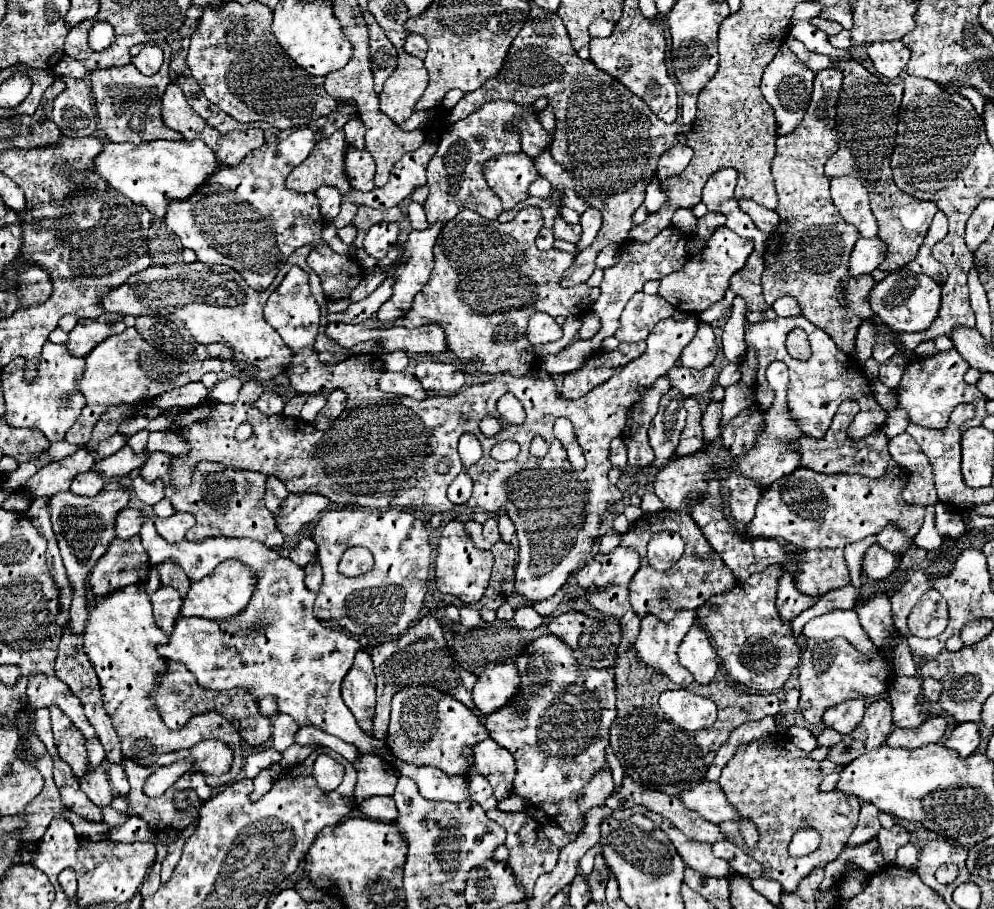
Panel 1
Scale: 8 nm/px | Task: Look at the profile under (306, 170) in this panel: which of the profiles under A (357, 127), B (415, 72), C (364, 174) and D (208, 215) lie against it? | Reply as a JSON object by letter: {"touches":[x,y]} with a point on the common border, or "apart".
{"A":{"touches":[345,137]},"B":"apart","C":{"touches":[345,170]},"D":{"touches":[292,170]}}

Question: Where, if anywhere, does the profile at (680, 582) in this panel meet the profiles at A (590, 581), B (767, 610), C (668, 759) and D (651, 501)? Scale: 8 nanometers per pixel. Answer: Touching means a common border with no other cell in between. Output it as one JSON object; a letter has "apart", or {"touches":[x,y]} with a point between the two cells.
{"A":{"touches":[639,558]},"B":{"touches":[715,594]},"C":{"touches":[630,604]},"D":{"touches":[654,512]}}

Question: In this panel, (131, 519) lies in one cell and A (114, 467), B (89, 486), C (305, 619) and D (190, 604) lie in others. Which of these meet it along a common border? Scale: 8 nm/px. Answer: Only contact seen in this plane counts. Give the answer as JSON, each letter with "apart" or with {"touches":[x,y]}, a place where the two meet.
{"A":"apart","B":"apart","C":{"touches":[141,524]},"D":"apart"}

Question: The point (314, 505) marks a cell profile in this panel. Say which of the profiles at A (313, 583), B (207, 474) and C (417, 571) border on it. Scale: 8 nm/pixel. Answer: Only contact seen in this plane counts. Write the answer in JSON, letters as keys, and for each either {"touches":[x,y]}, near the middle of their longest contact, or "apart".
{"A":"apart","B":{"touches":[277,525]},"C":{"touches":[323,512]}}

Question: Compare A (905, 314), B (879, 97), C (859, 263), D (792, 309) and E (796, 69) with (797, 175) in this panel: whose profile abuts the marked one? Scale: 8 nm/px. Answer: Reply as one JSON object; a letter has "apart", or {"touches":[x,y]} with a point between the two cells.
{"A":{"touches":[868,301]},"B":{"touches":[835,115]},"C":{"touches":[848,263]},"D":{"touches":[796,299]},"E":{"touches":[806,108]}}

